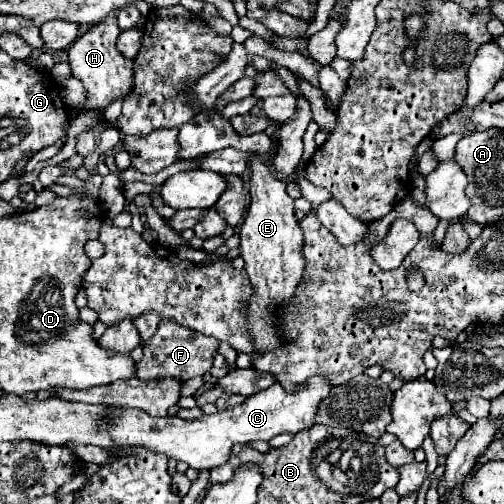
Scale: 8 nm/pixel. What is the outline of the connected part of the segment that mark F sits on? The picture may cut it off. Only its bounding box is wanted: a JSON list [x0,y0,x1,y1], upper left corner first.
[136,318,219,380]

